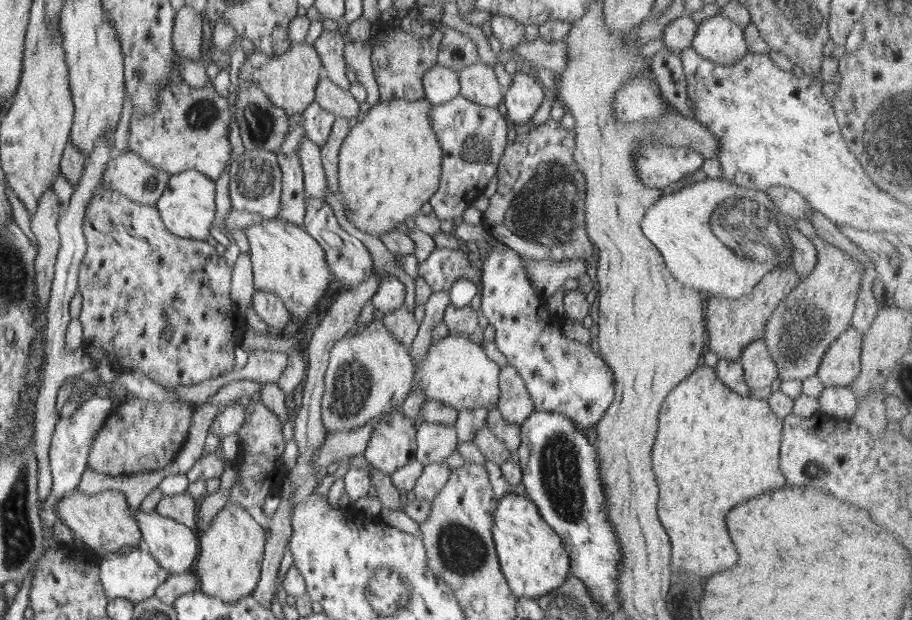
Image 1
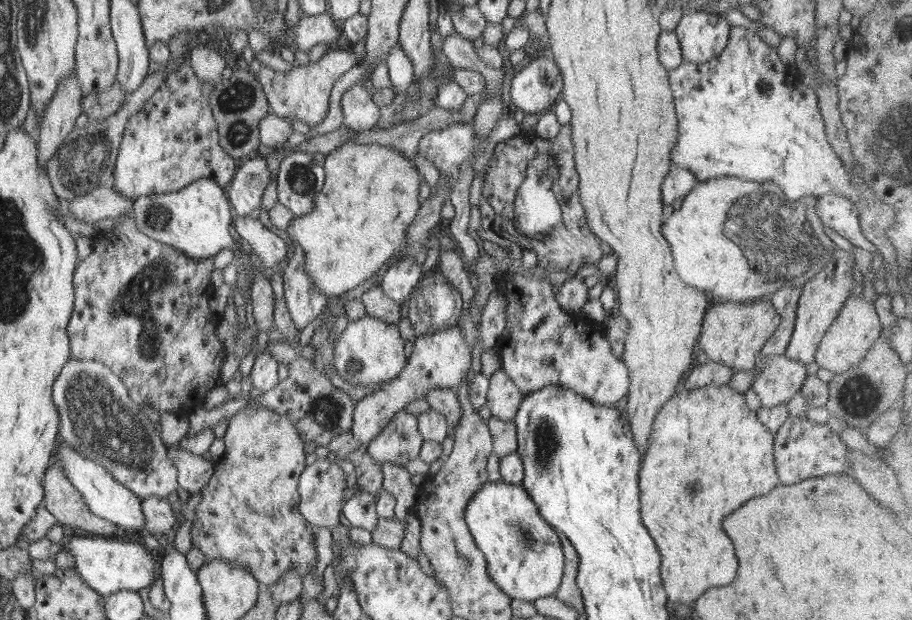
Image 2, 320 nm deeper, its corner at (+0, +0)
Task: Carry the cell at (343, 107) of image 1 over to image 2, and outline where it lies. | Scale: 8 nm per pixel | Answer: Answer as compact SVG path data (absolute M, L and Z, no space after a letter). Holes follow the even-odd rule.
M354 84L341 95L342 124L350 130L372 129L378 121L378 109L371 92L361 84Z

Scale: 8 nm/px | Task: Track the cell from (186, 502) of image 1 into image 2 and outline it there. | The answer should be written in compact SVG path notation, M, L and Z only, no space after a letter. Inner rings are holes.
M149 497L141 500L141 512L145 521L143 524L143 535L161 537L168 534L177 521L173 515L174 509L166 499Z

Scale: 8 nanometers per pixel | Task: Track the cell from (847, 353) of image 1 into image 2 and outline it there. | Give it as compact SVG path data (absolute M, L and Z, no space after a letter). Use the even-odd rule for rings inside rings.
M862 295L845 299L840 309L837 318L821 337L814 354L814 361L818 368L825 368L833 373L842 373L855 366L882 333L873 303L865 301Z

